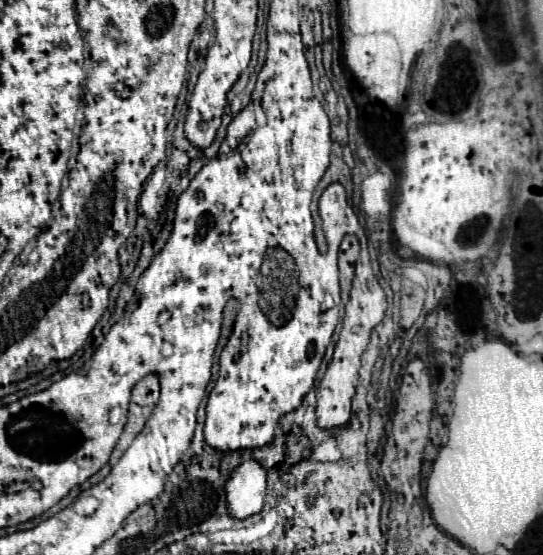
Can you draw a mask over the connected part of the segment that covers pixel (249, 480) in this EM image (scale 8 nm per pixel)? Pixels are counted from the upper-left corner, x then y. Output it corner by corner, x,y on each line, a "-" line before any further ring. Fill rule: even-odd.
249,459
241,465
241,471
235,471
227,481
227,501
231,507
231,515
237,519
245,519
263,509
265,499
265,479
267,473
255,459

